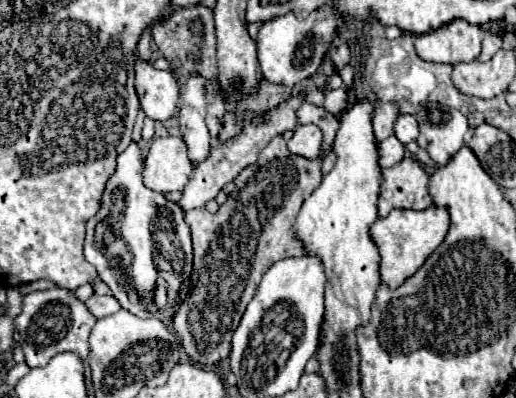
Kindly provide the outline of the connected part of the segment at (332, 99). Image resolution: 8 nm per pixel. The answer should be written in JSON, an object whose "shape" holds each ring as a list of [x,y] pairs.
{"shape":[[[338,88],[338,90],[332,90],[326,94],[326,102],[324,102],[324,108],[334,114],[334,116],[340,116],[348,106],[348,94],[346,94],[346,88]]]}

